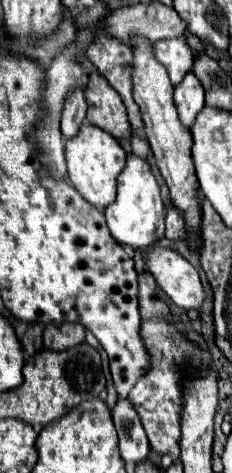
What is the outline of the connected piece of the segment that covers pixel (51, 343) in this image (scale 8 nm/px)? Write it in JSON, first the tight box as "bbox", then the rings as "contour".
{"bbox":[44,323,84,351],"contour":[[[64,323],[64,327],[48,327],[44,331],[44,347],[52,351],[64,351],[82,341],[84,341],[84,327],[80,327],[80,323],[74,327]]]}

